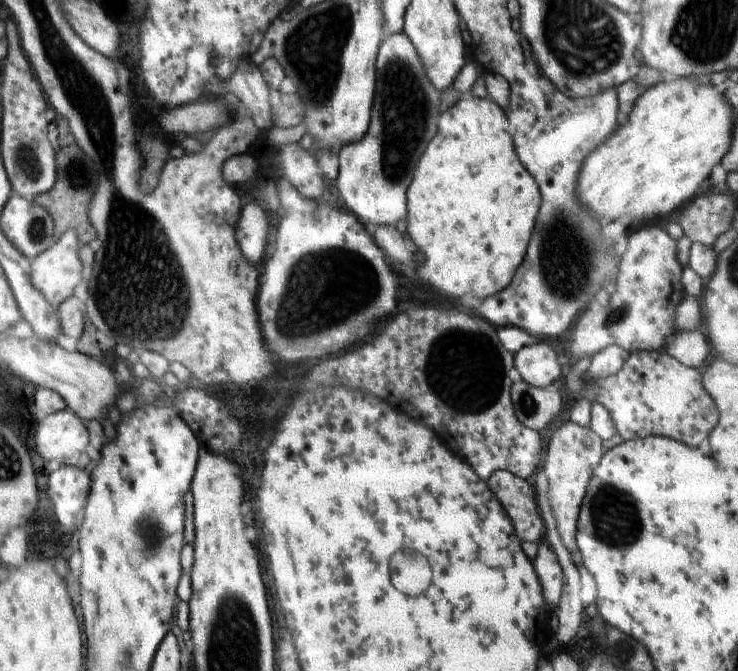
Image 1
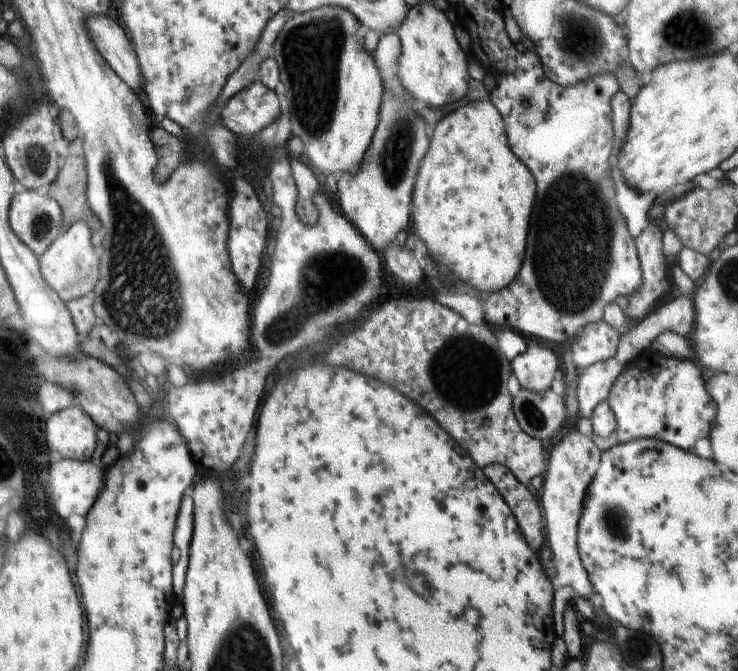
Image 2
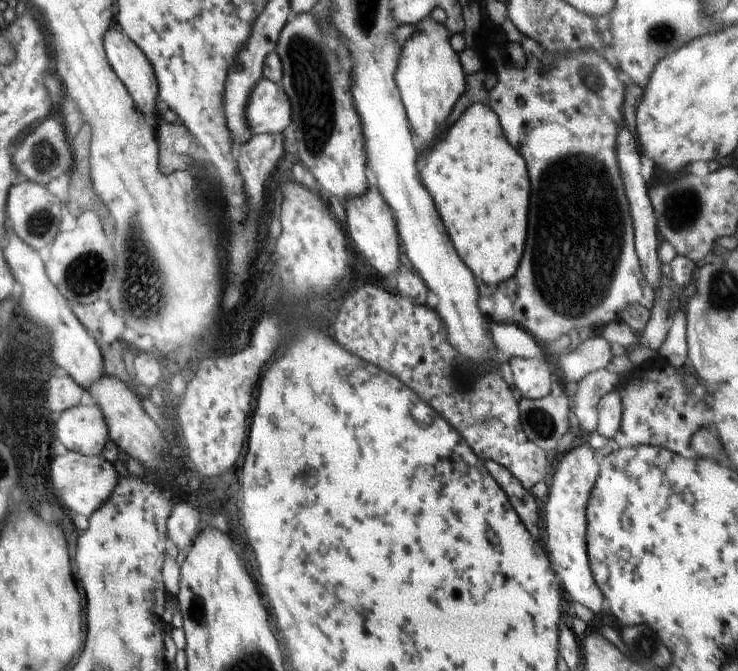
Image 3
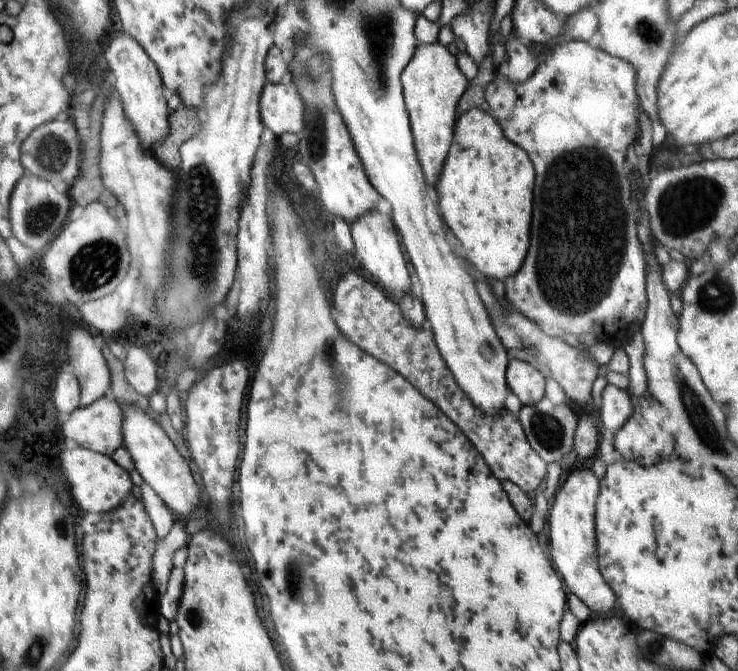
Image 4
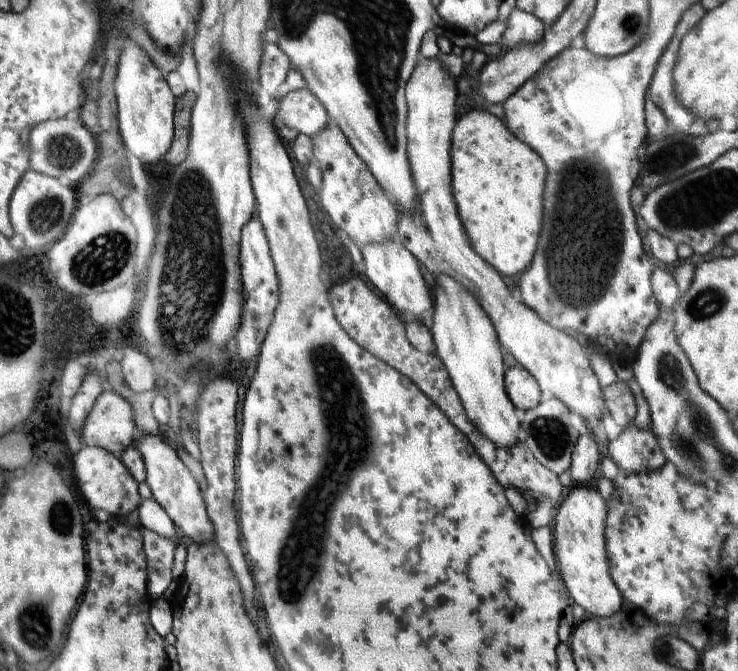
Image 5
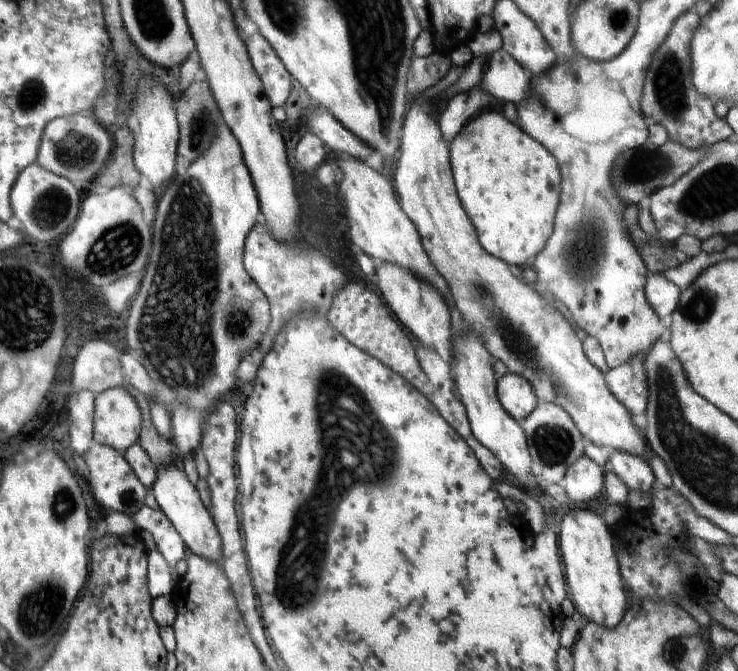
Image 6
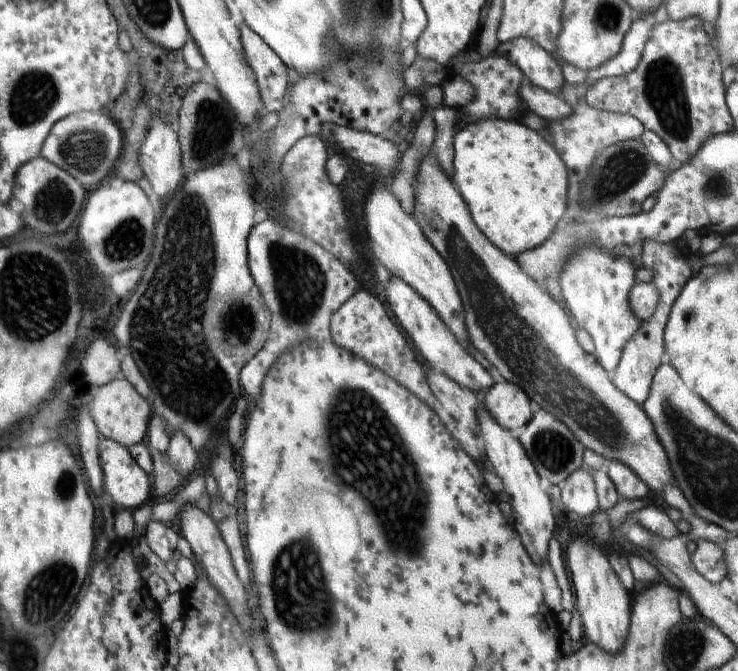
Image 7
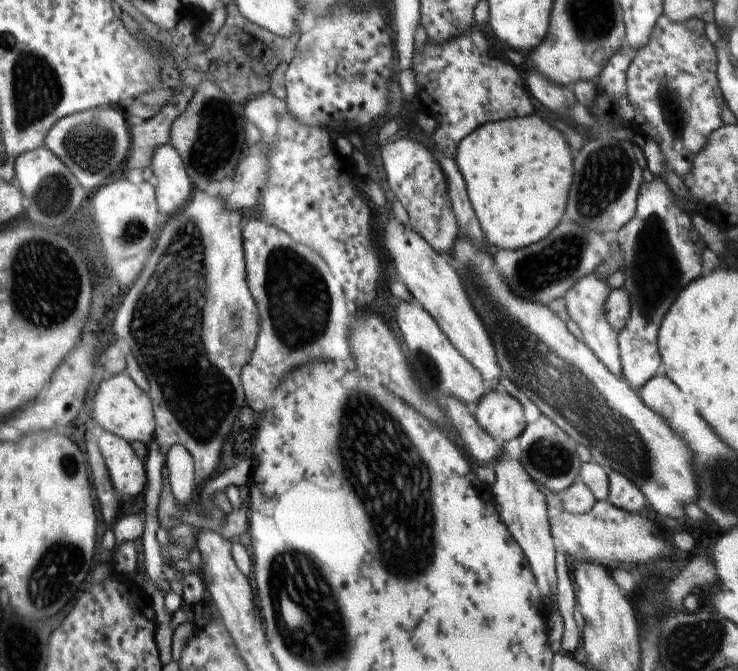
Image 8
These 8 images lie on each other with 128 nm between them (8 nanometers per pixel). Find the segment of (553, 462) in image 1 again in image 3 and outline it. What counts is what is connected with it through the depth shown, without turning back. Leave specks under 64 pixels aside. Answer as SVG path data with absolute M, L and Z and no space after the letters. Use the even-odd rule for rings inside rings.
M581 444L571 447L562 454L550 483L550 492L541 505L541 511L546 518L546 532L548 532L547 556L556 576L560 579L567 599L590 608L592 612L600 612L604 595L594 582L590 562L588 562L588 552L586 552L586 528L588 528L586 506L600 470L600 459L595 451L596 448L593 446Z

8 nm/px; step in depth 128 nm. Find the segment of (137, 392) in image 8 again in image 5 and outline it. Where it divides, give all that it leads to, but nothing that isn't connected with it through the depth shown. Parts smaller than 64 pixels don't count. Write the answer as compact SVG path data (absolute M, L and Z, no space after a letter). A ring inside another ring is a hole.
M106 387L96 399L81 436L84 445L106 449L119 458L137 435L132 405Z

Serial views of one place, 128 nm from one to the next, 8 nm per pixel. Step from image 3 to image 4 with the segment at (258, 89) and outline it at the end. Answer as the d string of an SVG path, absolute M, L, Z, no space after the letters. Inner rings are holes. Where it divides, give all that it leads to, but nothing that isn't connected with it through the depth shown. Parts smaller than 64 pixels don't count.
M294 82L290 84L267 83L260 96L260 113L264 126L272 130L276 139L289 132L299 135L305 126L305 105Z

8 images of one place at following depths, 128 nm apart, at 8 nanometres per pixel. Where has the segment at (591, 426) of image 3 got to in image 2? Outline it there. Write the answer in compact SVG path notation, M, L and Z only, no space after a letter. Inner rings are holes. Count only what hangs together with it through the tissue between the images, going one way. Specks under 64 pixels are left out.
M612 356L580 370L578 388L576 388L578 417L592 418L595 406L607 400L610 388L623 368L624 366L616 360L615 356Z

